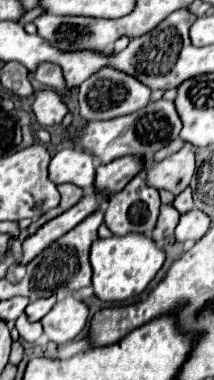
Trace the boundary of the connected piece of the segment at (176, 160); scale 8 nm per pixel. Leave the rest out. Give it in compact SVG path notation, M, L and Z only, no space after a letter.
M184 144L180 152L164 158L154 168L146 172L146 180L154 188L166 188L174 196L178 196L186 186L190 186L196 174L196 160L192 144Z

